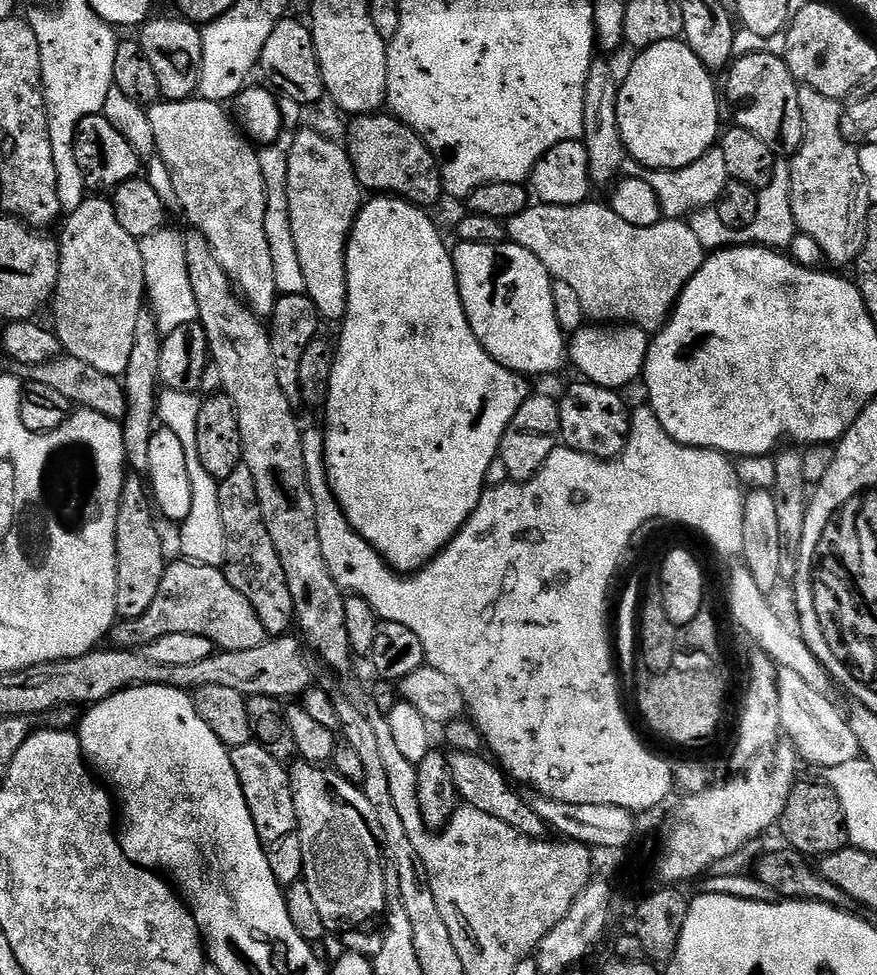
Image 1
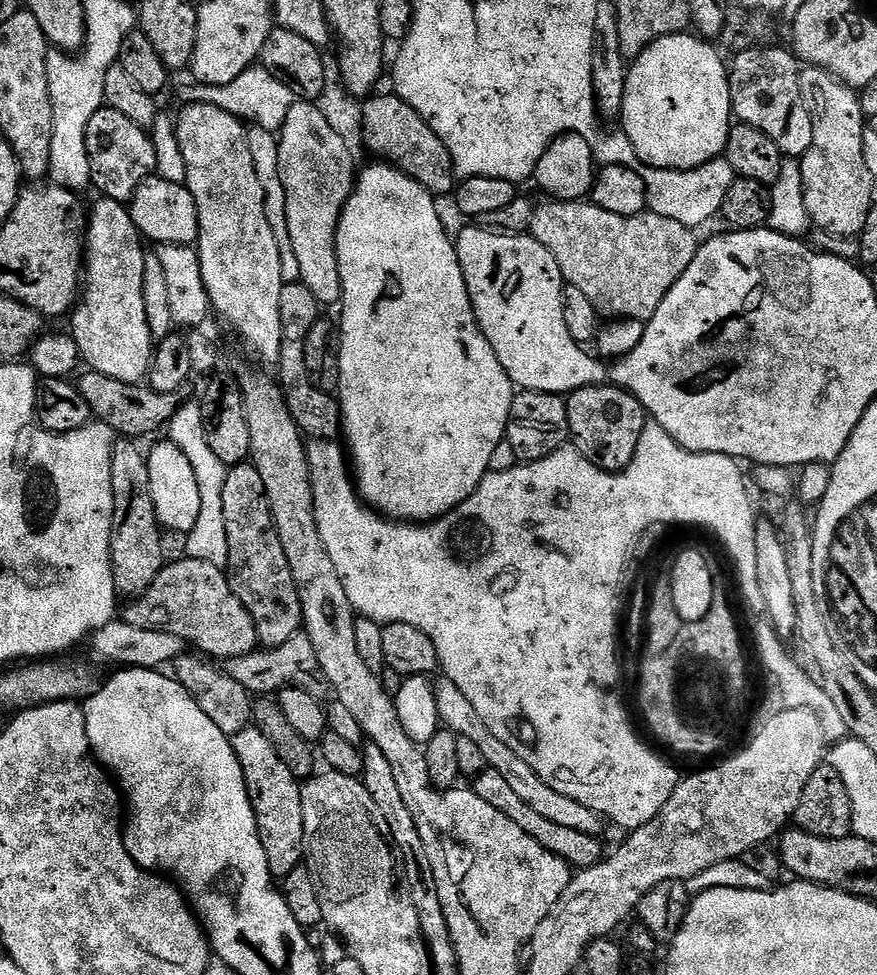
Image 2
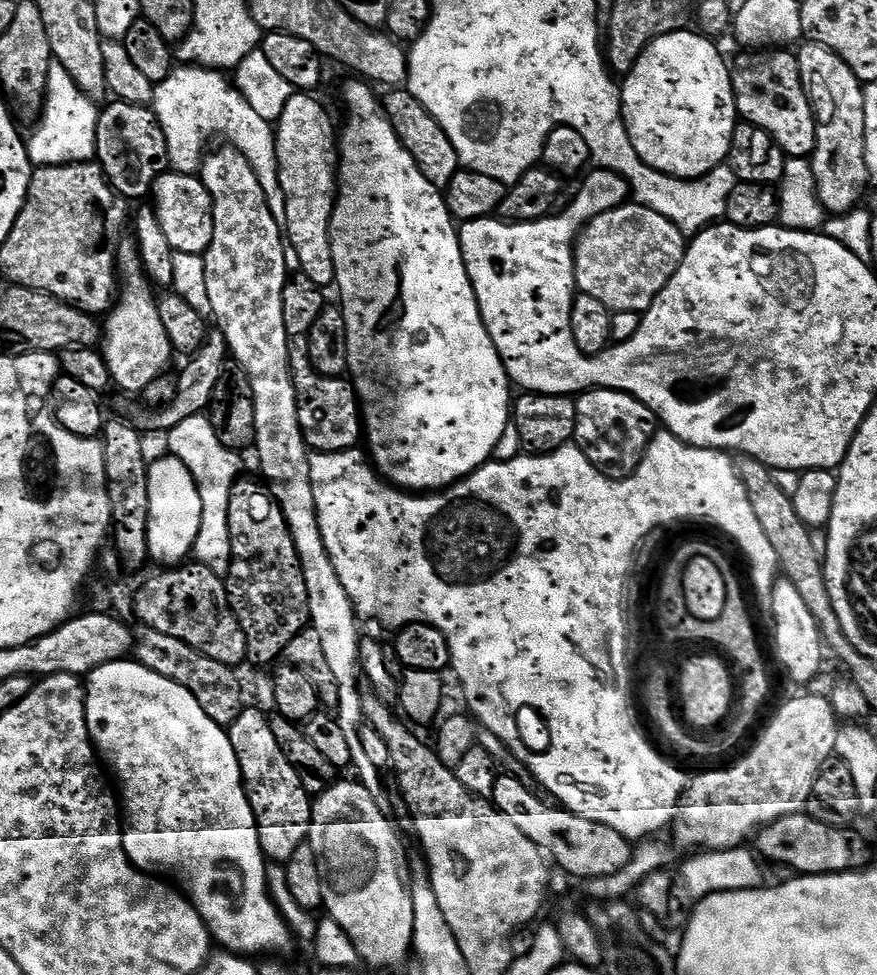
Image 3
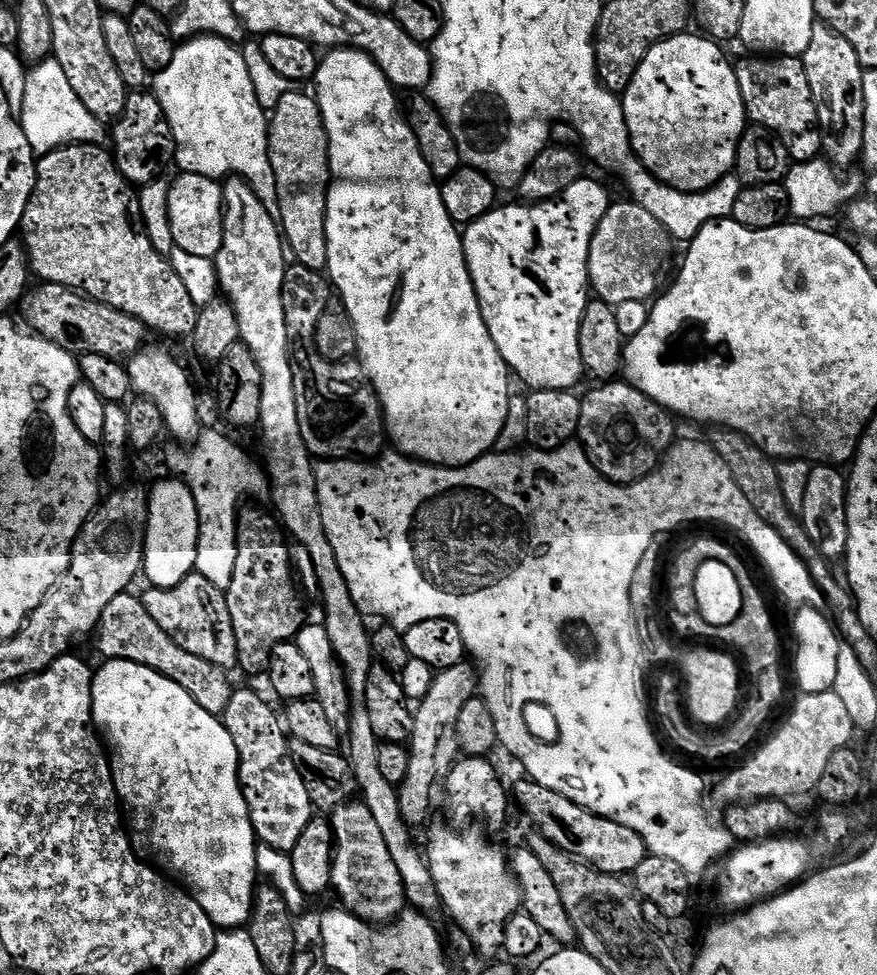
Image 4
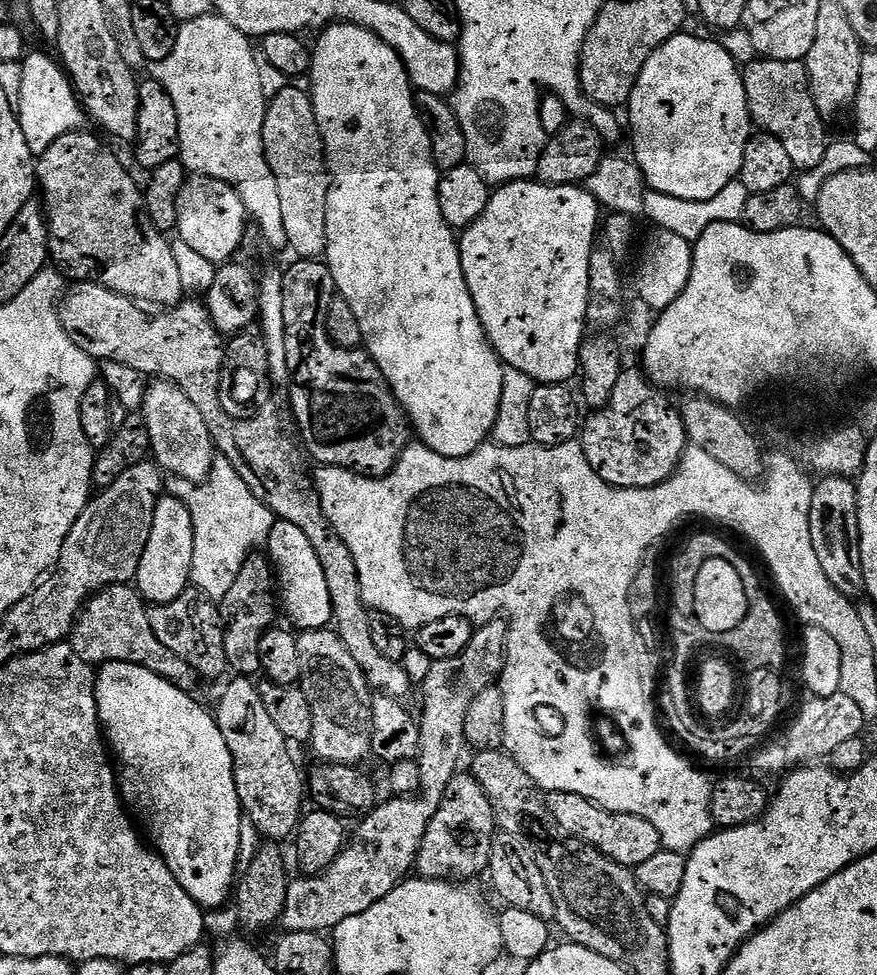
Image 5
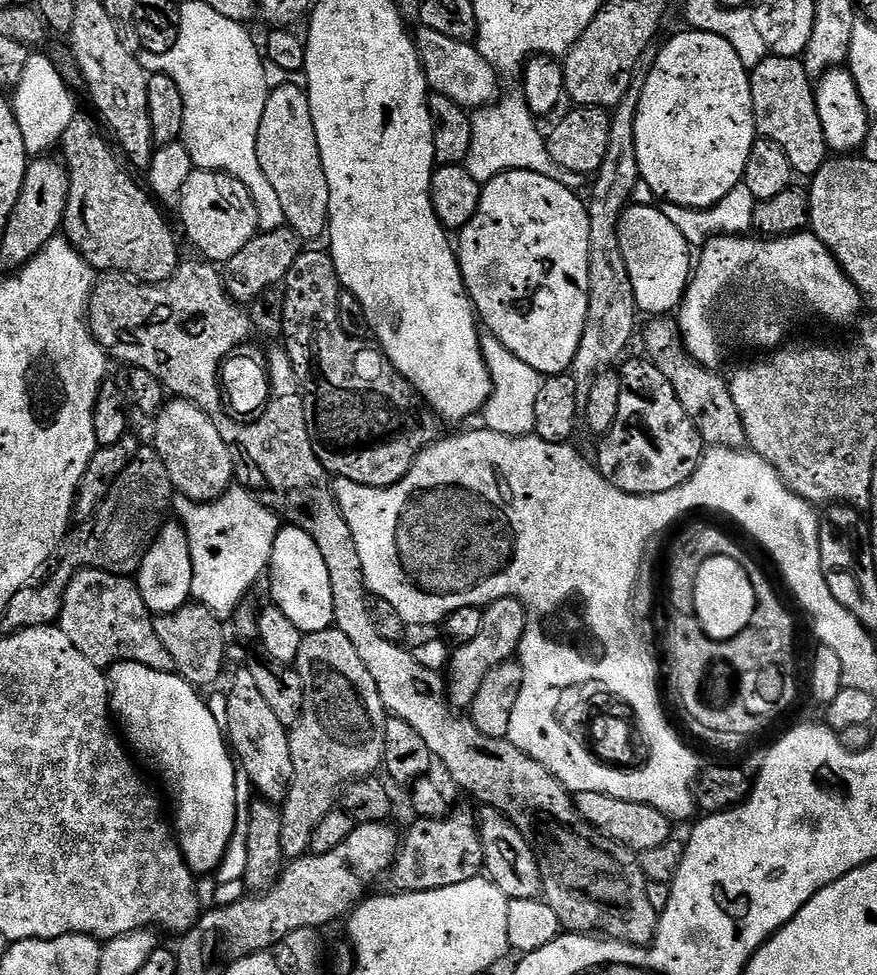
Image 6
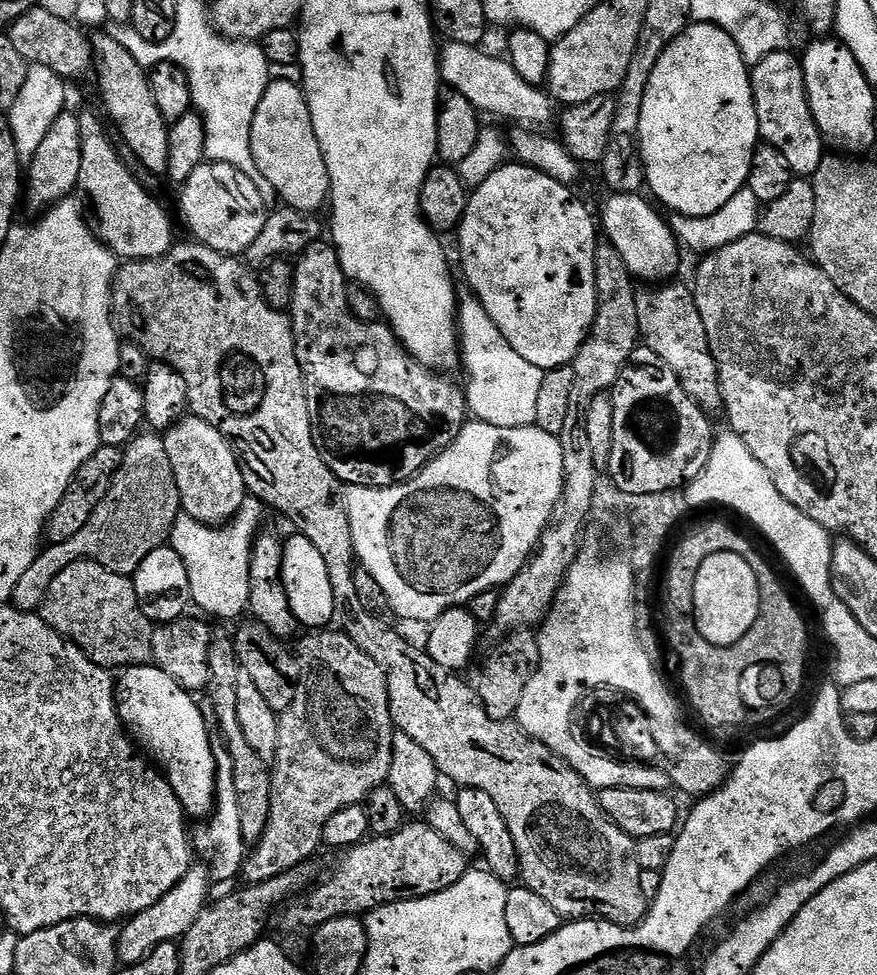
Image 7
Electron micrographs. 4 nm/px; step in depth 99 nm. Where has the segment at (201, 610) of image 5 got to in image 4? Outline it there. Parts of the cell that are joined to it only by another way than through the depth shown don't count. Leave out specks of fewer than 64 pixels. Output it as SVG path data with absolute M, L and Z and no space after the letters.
M198 574L186 577L173 588L149 587L142 599L150 618L182 646L182 650L190 650L190 654L198 654L198 658L206 658L206 662L214 662L214 666L225 670L237 667L238 646L234 638L234 626L230 622L228 597L225 589L206 582Z

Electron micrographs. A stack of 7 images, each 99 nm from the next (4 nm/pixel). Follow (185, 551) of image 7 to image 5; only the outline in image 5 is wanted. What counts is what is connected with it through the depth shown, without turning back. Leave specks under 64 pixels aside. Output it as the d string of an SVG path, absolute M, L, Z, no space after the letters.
M217 458L217 460L212 464L212 469L208 475L208 479L202 484L195 484L190 482L186 478L180 478L178 476L169 475L164 482L164 492L169 496L178 498L182 502L182 506L186 506L186 510L190 510L190 518L194 522L194 558L192 559L192 579L191 583L194 585L195 591L204 592L211 600L221 601L226 594L230 594L230 586L234 586L234 578L238 578L238 570L242 570L242 566L246 563L249 556L253 555L257 551L256 548L261 547L262 544L262 528L256 524L248 524L248 504L250 505L250 493L246 482L242 482L242 474L238 474L238 470L234 470L234 466L226 458Z

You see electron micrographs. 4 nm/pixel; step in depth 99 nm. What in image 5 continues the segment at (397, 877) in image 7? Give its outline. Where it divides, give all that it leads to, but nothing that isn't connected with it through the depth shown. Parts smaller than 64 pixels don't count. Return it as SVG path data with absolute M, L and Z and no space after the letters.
M458 774L450 778L442 806L438 806L422 838L415 871L425 880L472 880L475 876L485 875L497 831L496 815L490 806L490 798L486 798L486 790L482 790L475 776Z

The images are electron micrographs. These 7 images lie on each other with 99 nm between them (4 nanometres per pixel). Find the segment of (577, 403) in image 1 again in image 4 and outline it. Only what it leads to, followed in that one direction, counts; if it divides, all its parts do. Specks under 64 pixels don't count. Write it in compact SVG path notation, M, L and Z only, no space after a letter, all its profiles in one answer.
M601 383L581 399L578 440L592 465L607 480L613 484L636 484L659 468L674 443L676 428L667 408L654 403L639 387L620 383Z

